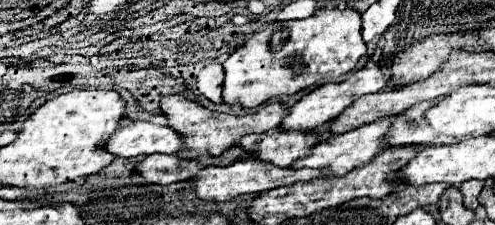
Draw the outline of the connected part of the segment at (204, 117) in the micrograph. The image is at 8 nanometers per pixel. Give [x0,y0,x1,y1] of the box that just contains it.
[160,95,288,159]

